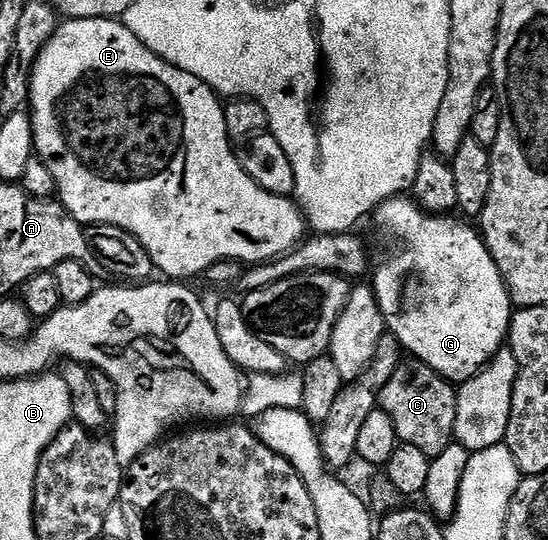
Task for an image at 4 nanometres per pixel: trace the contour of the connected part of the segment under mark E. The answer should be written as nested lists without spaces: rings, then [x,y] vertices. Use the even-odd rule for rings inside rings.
[[[119,18],[64,19],[53,36],[43,44],[31,75],[29,111],[33,122],[35,150],[43,161],[51,166],[53,178],[57,178],[58,203],[62,204],[68,214],[81,225],[121,226],[121,230],[133,234],[137,242],[145,246],[152,265],[167,275],[164,277],[175,282],[190,281],[190,276],[202,277],[209,266],[222,260],[237,260],[244,266],[261,264],[264,260],[275,260],[278,256],[298,248],[309,228],[307,221],[303,219],[303,211],[294,199],[274,196],[261,190],[261,186],[257,186],[257,182],[253,182],[253,178],[245,174],[225,126],[224,107],[224,101],[208,84],[201,82],[201,78],[185,74],[185,70],[161,59],[156,52],[149,50],[149,46],[142,44],[137,34],[133,34],[133,30],[129,30],[126,23]]]

